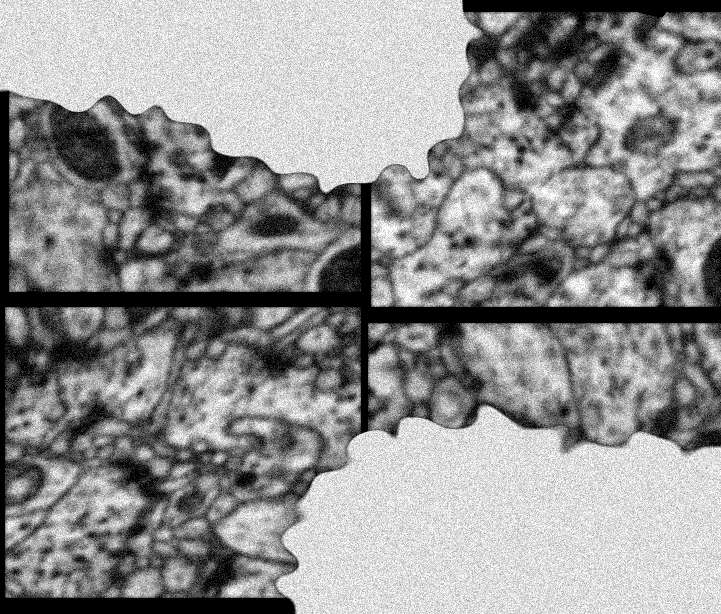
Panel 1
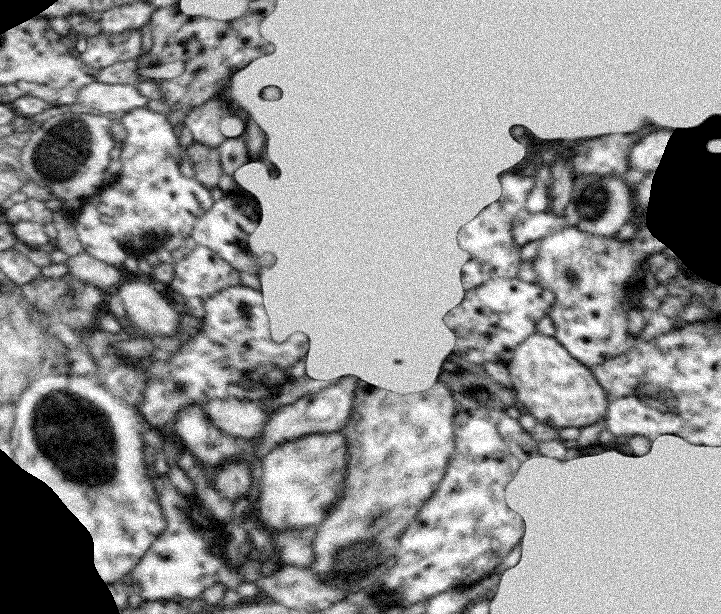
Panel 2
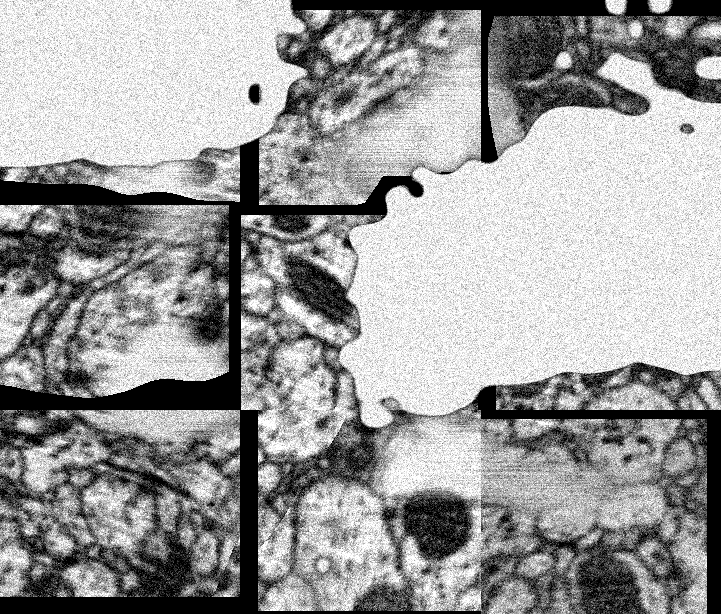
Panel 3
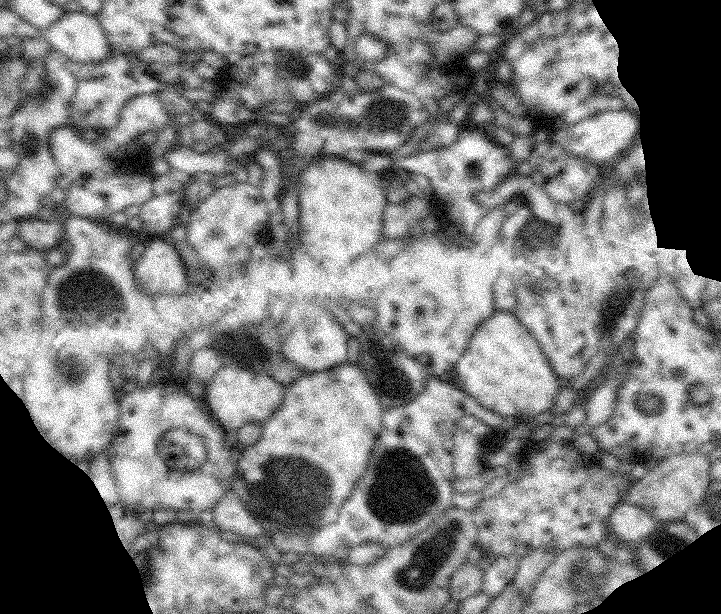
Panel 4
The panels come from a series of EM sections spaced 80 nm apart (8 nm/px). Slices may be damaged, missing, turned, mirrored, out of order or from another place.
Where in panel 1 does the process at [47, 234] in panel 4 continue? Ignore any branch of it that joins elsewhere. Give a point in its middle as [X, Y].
[264, 180]

